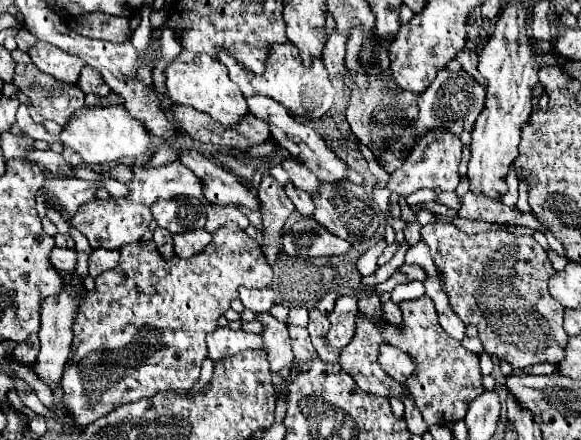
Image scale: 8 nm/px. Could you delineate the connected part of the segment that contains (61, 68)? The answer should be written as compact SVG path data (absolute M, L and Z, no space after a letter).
M41 40L31 48L29 56L39 70L43 70L67 84L75 84L79 78L79 72L85 66L83 60L79 60L79 56L59 52L59 48L55 48L53 44L45 44Z

